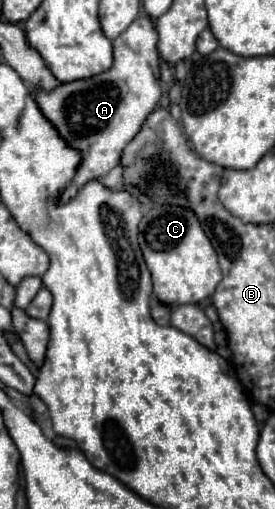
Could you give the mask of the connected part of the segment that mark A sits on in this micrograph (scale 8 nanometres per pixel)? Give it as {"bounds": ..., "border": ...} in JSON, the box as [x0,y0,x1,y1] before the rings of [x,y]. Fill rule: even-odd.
{"bounds":[35,17,161,201],"border":[[[149,17],[135,19],[117,39],[113,39],[115,63],[109,71],[83,81],[63,83],[53,91],[35,91],[43,115],[57,127],[59,135],[83,153],[83,163],[73,183],[61,193],[67,201],[75,197],[81,185],[91,179],[103,179],[121,159],[125,145],[141,131],[145,119],[155,111],[161,99],[157,29]]]}

